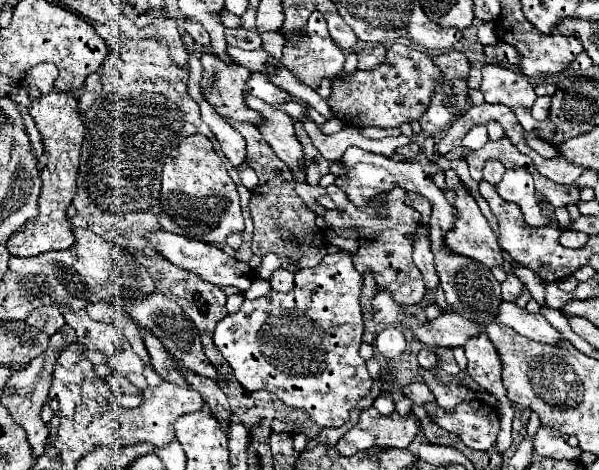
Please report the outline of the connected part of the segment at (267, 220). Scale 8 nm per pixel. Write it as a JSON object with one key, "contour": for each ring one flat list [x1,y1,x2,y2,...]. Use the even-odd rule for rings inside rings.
{"contour":[[227,119,227,121,247,141,247,165,259,175,259,185,253,189,251,203,249,203,251,219,255,225,251,251,259,257,263,257,267,253,281,255,281,267,291,273,299,273,301,269,307,269,307,267,317,267,323,261,323,257,327,255,327,247,323,243,323,231,315,225,315,213,293,191,291,169,281,159,277,159,277,155,273,155,273,149,265,143,265,139,261,139,261,133,257,131,255,125,239,123,233,119],[291,233,295,233,301,239,299,249,291,247,291,243,289,243]]}

